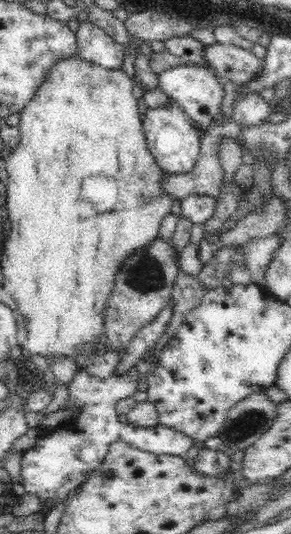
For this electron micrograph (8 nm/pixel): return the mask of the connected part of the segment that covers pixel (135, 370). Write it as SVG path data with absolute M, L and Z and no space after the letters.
M147 350L145 356L139 358L135 366L127 370L126 374L111 374L108 378L97 378L86 371L77 371L72 382L67 384L70 403L81 409L77 416L79 425L75 430L54 428L43 431L33 446L33 450L23 452L21 456L20 473L23 478L23 488L26 492L33 492L40 498L40 502L57 502L63 500L68 492L76 489L89 475L101 470L111 444L115 441L125 441L130 448L143 450L149 454L163 456L186 456L195 441L183 433L177 433L160 425L154 429L135 428L131 423L119 421L117 404L119 401L134 396L139 392L139 380L147 380L153 374L154 366L158 363L159 354L152 354Z

